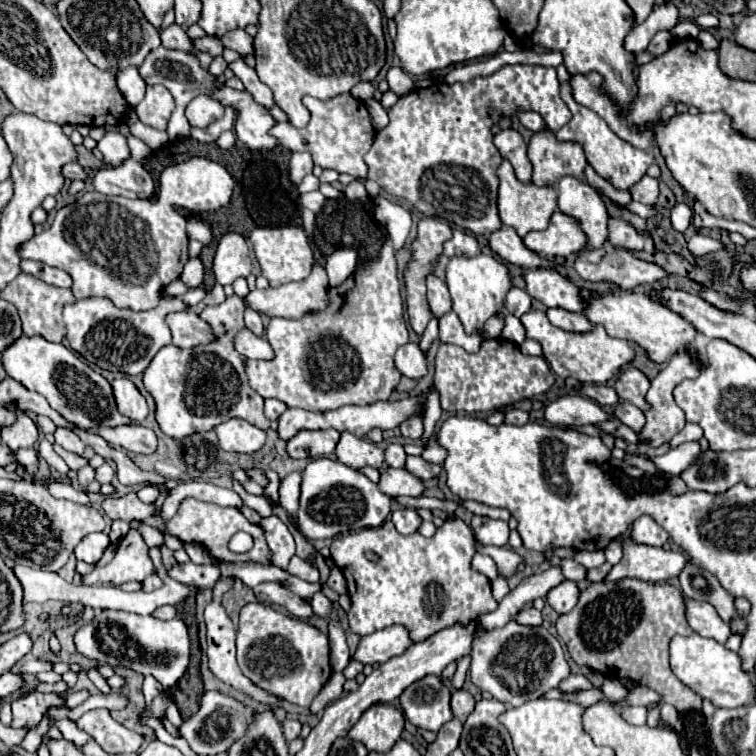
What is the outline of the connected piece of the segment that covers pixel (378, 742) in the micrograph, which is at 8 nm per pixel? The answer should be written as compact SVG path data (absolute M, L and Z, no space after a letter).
M373 704L349 730L351 740L363 742L373 752L389 752L403 732L403 714L389 704Z

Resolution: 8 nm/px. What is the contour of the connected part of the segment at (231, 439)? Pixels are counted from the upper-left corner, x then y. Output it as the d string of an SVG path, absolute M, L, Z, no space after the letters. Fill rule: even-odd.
M229 420L215 428L219 436L219 446L225 452L237 452L237 454L255 454L265 446L265 432L249 424L247 420Z

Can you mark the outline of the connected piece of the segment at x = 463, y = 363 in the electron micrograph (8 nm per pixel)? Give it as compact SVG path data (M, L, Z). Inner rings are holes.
M505 338L483 340L477 354L469 354L453 344L441 344L439 348L445 350L437 352L435 356L433 388L439 392L441 408L445 412L497 410L501 406L543 394L555 382L555 374L549 370L549 364L543 360L543 356L527 356L517 344Z

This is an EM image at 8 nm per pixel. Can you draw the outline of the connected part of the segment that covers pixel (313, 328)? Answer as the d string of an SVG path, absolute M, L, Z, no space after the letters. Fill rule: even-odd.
M391 242L383 244L383 250L377 258L359 260L355 272L347 278L337 290L329 290L329 306L323 310L309 312L301 320L273 318L267 326L267 340L275 352L271 360L245 360L245 372L249 386L263 398L277 398L287 404L287 408L305 408L311 412L335 410L345 404L371 404L375 400L387 400L395 386L401 380L401 372L393 364L395 348L409 342L409 330L403 314L401 298L401 280L397 276L397 258ZM345 348L353 352L353 358L347 356ZM343 352L339 360L337 354Z

